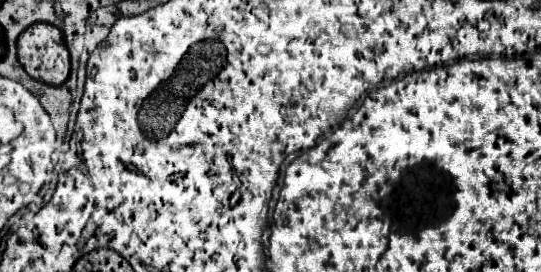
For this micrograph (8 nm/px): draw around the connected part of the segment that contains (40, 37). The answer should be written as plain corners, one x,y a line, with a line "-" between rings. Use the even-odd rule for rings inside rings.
34,23
18,37
18,59
30,77
48,85
62,85
70,75
70,53
66,49
62,31
50,23

